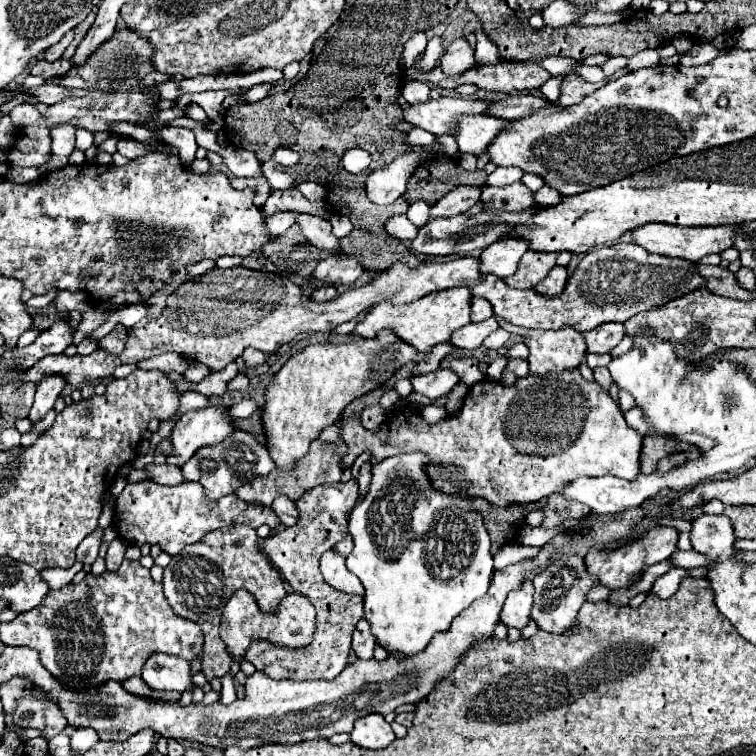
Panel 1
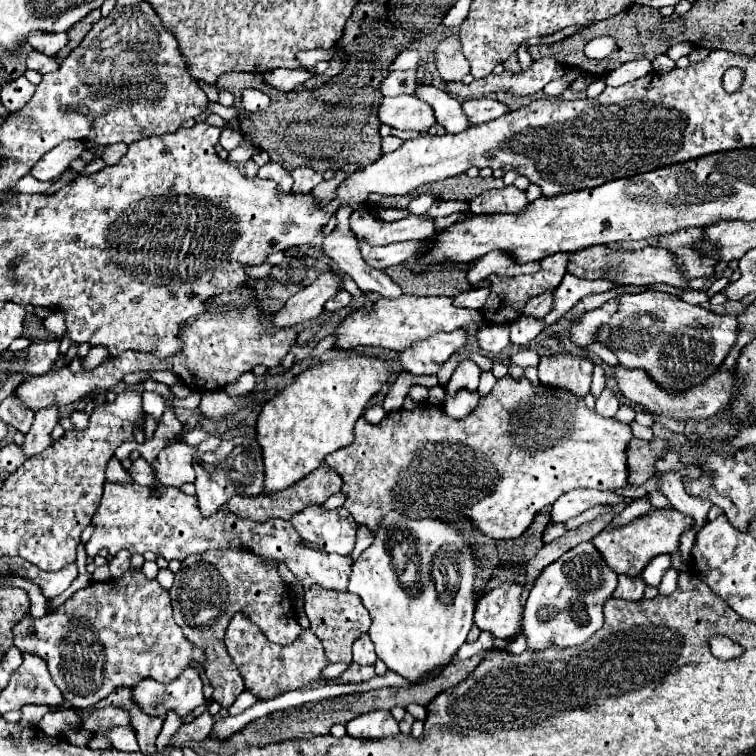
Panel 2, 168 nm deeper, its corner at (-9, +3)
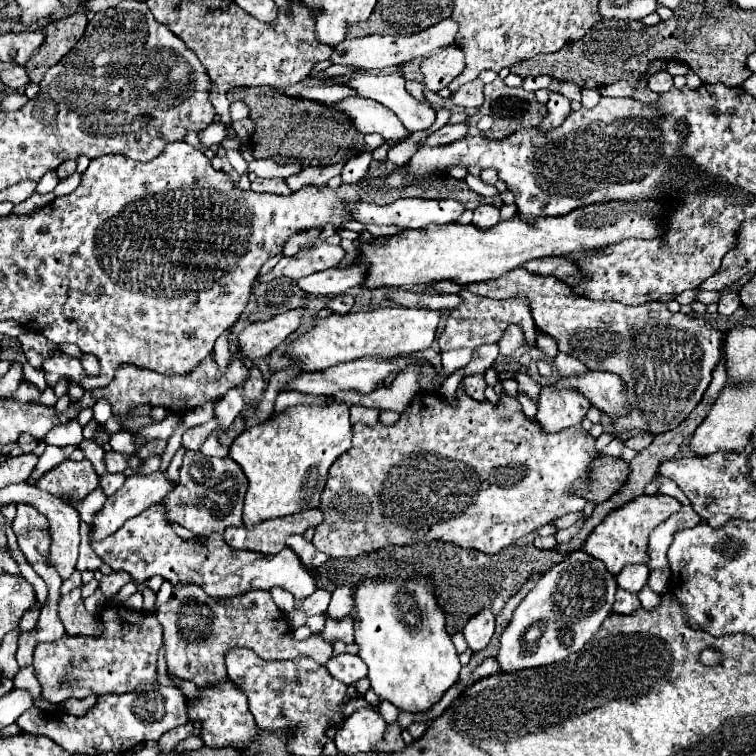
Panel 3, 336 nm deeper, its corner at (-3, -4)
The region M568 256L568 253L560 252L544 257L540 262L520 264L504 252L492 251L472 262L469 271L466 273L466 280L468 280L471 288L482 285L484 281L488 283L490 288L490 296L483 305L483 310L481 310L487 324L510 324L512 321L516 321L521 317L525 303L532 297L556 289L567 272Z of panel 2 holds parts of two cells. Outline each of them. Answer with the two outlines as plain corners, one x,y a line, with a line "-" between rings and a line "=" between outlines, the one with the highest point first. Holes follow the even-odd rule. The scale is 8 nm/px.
492,251
471,263
471,267
466,273
466,280
468,280
471,288
476,288
482,285
490,275
517,277
517,275
537,273
540,268
541,263
539,262
520,264
504,252
=
560,252
559,254
544,257
539,262
541,263
541,268
537,273
517,275
517,277
488,276
486,282
490,288
490,296
485,305
483,305
483,310
481,310
484,320
487,320
487,324
510,324
512,321
516,321
521,317
525,303
532,297
537,297
537,295
542,295
546,291
556,289
567,272
568,256
568,253

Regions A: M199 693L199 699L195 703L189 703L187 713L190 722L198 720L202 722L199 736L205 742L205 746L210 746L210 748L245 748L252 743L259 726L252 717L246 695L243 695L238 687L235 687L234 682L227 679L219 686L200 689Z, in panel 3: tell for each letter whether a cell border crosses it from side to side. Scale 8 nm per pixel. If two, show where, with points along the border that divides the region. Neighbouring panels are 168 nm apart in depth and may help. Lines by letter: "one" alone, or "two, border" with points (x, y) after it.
A: one

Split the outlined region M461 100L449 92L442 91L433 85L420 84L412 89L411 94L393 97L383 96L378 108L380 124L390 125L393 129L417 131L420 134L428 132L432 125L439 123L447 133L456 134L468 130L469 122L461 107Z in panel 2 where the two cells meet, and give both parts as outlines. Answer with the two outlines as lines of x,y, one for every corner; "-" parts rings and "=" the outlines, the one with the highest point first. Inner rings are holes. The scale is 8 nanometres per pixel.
420,84
412,89
412,94
432,107
437,123
445,127
447,133
456,134
468,130
469,122
462,110
462,101
451,93
433,85
=
412,93
383,96
378,108
378,120
380,124
390,125
393,129
417,131
420,134
425,134
437,123
432,107

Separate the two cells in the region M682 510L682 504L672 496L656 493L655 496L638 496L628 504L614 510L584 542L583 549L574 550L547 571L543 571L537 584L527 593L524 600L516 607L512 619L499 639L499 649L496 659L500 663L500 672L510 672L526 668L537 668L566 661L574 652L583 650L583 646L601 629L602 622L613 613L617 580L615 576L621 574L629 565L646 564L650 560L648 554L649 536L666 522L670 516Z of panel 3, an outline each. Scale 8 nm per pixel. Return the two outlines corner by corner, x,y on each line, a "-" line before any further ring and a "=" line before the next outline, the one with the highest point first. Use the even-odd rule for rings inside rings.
656,493
655,496
638,496
628,504
614,510
605,518
599,526
594,528
592,534
584,542
583,549
606,566
608,572
613,576
621,574
623,569
629,565
646,564
650,560
648,554
649,536
666,522
670,516
682,510
682,504
672,496
=
584,549
574,550
547,571
543,571
537,584
527,593
516,607
512,619
499,639
496,659
500,663
500,672
510,672
526,668
537,668
566,661
574,652
583,650
583,646
601,629
602,622
613,613
617,580
608,572
601,560
593,558

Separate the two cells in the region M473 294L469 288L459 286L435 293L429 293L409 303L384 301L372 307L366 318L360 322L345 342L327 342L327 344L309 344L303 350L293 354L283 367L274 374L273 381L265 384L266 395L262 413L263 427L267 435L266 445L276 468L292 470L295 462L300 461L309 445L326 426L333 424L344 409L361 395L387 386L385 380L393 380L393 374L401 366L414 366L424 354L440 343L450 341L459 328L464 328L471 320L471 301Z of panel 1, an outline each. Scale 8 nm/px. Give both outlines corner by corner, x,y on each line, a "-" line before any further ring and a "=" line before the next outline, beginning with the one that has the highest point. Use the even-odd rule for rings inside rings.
459,286
454,289
429,293
409,303
384,301
372,307
373,309
366,318
355,327
355,330
352,330
351,336
372,338
381,329
394,330
401,340
408,342
424,355
436,345
450,341
456,330
473,322
470,318
473,297
469,288
=
381,329
372,338
349,336
345,342
327,342
327,344
309,344
303,350
293,354
283,367
274,374
273,381
265,384
266,395
262,413
263,427
267,435
266,445
271,453
271,459
275,462
276,468
281,470
292,470
295,462
300,461
307,451
309,445
326,426
333,424
344,409
361,395
387,386
385,380
393,380
393,374
401,366
414,366
423,358
423,354
418,352
414,346
408,344
395,334
394,330

